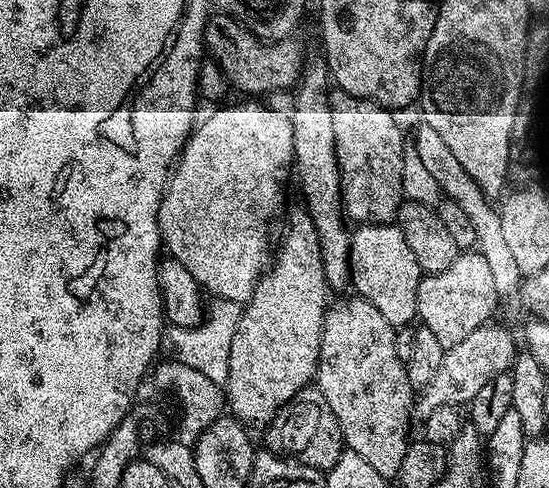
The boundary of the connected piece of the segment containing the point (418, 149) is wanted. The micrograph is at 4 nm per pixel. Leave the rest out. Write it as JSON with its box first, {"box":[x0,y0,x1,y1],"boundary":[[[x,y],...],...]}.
{"box":[412,123,524,298],"boundary":[[[425,123],[419,125],[419,129],[414,133],[414,145],[412,141],[413,153],[420,159],[420,163],[424,163],[424,168],[432,175],[432,179],[436,179],[439,190],[449,200],[455,201],[463,209],[464,215],[468,215],[472,227],[476,227],[476,239],[478,240],[476,249],[484,259],[488,259],[488,268],[492,271],[492,279],[496,282],[499,298],[517,298],[524,278],[520,267],[516,267],[515,261],[512,260],[512,255],[504,240],[504,231],[500,227],[498,209],[495,206],[490,206],[493,205],[491,198],[483,193],[481,187],[464,171],[464,167],[460,167],[456,155],[452,155],[448,143],[444,143],[444,139],[440,139],[439,133],[432,131],[432,127]]]}

